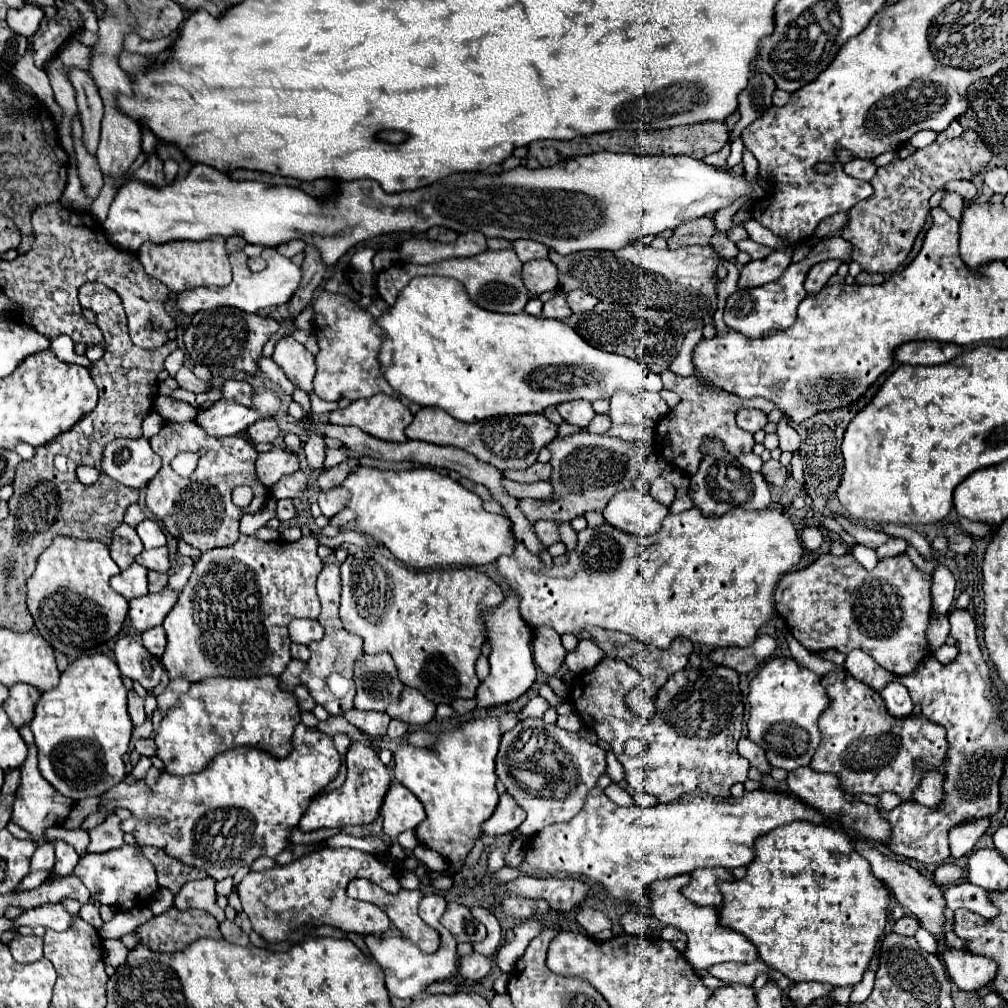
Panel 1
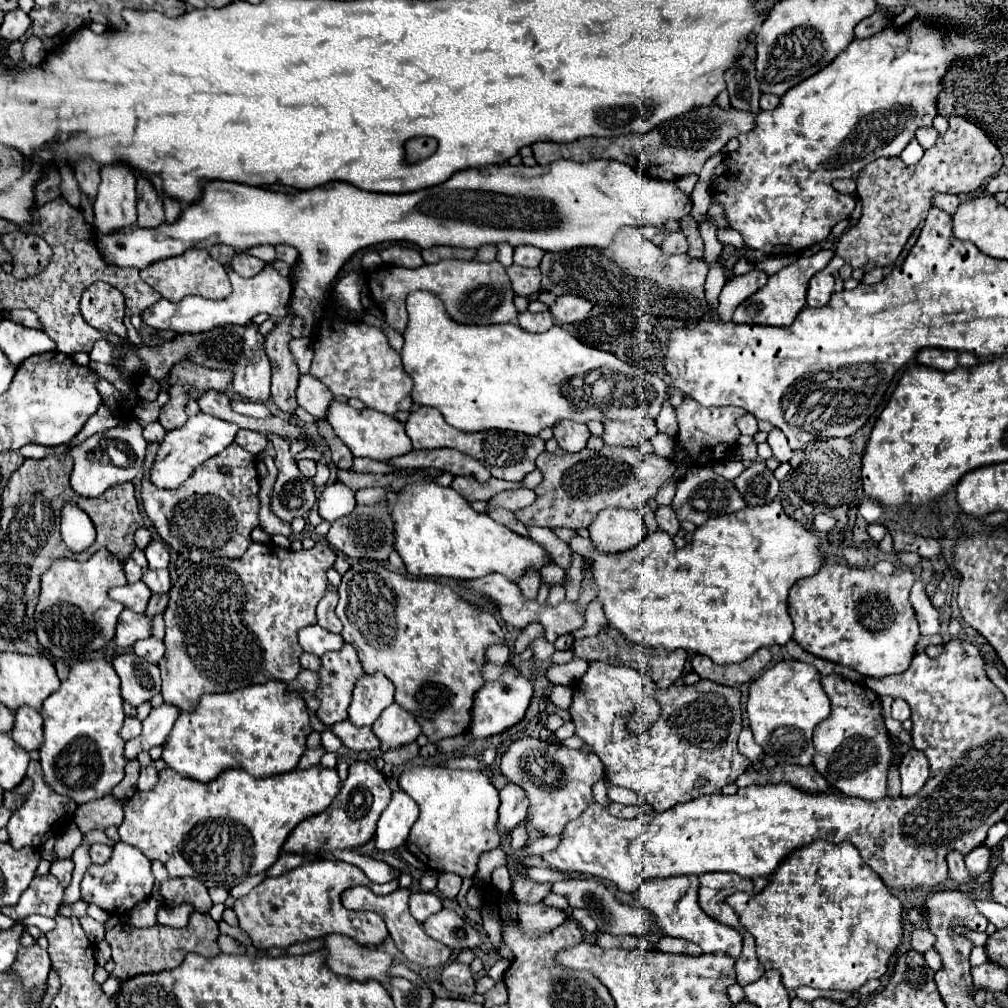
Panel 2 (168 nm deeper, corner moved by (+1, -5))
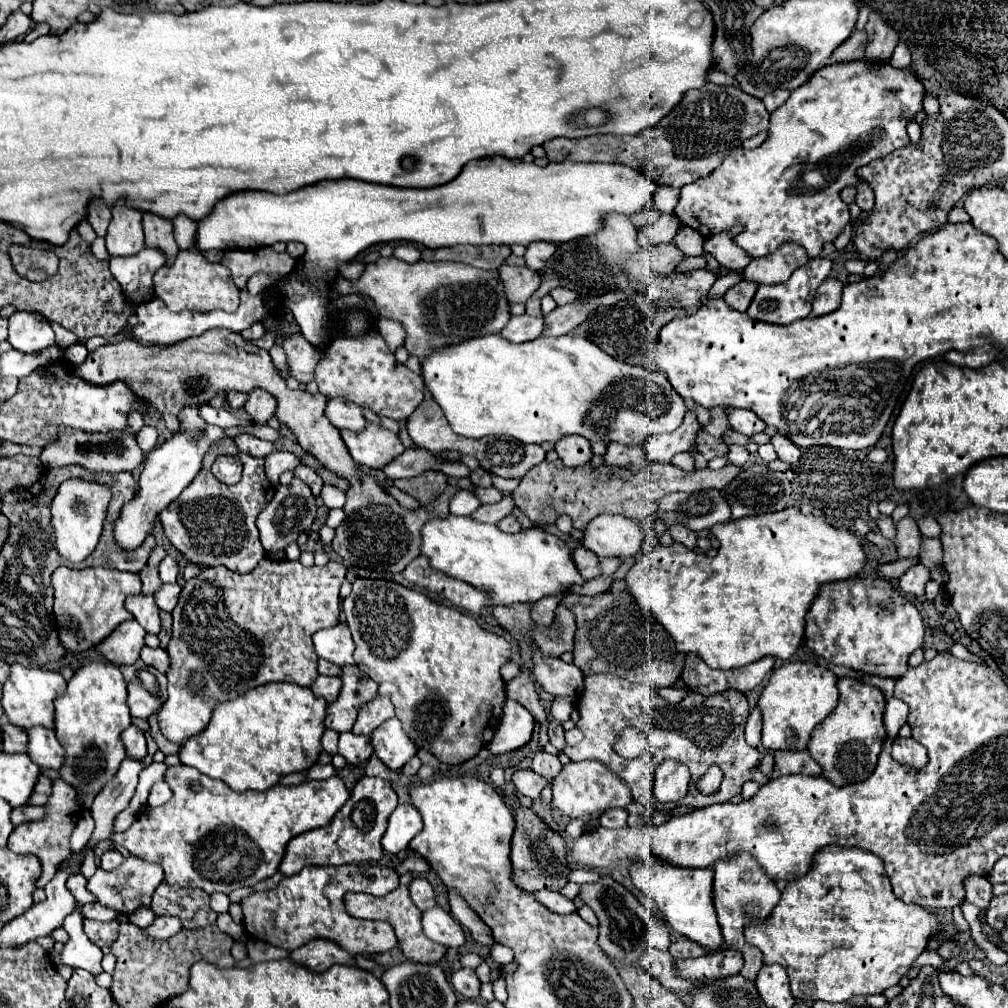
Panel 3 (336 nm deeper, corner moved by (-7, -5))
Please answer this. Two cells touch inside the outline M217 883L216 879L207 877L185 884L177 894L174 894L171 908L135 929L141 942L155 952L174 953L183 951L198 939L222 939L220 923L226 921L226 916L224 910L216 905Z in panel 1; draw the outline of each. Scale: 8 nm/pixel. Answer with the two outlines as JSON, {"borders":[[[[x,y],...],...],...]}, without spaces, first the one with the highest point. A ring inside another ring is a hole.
{"borders":[[[[207,877],[203,880],[191,881],[184,885],[177,894],[174,894],[176,909],[204,909],[217,918],[219,923],[226,921],[224,910],[216,905],[217,880]]],[[[175,906],[167,909],[165,913],[156,915],[156,918],[150,919],[142,927],[135,929],[140,936],[141,942],[147,945],[155,952],[174,953],[183,951],[192,942],[198,939],[222,939],[220,923],[215,916],[204,909],[176,909]]]]}

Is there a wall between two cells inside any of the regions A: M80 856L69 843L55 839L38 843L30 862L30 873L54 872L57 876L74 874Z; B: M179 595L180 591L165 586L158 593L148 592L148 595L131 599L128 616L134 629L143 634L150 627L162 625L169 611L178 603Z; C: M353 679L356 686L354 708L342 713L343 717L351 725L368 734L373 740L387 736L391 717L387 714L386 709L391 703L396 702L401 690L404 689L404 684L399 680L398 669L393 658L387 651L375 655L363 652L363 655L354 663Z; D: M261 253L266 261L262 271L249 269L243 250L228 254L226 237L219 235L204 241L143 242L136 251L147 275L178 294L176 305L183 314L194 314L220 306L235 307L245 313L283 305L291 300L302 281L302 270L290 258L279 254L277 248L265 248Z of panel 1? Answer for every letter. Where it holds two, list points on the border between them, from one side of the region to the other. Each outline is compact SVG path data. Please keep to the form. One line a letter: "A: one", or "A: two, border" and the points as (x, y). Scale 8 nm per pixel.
A: two, border (50, 841), (54, 851), (52, 871)
B: one
C: two, border (354, 708), (382, 710), (385, 712)
D: two, border (229, 254), (231, 279), (226, 285), (199, 285), (184, 289), (178, 294)

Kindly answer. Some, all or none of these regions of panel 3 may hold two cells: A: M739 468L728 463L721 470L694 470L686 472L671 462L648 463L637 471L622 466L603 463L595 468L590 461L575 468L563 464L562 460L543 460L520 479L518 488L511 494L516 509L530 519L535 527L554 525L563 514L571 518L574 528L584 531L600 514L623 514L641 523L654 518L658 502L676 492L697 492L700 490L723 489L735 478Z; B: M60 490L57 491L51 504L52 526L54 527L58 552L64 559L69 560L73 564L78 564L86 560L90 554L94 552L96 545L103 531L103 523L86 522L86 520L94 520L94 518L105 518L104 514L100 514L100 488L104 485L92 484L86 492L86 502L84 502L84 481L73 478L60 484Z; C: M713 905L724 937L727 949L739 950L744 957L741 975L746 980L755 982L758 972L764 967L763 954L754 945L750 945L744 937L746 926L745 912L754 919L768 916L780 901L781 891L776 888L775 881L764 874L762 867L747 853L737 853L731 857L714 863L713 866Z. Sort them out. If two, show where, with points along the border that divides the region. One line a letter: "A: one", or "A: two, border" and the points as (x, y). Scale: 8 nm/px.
A: one
B: one
C: one

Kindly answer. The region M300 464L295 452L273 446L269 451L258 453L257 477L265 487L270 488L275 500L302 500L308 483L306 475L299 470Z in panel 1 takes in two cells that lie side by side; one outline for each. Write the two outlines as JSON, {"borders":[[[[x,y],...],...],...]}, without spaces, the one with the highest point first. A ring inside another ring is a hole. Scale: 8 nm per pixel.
{"borders":[[[[273,446],[269,451],[258,453],[257,477],[265,487],[273,488],[284,476],[297,472],[300,464],[295,452]]],[[[297,470],[284,476],[273,488],[270,488],[270,494],[275,500],[285,498],[302,500],[303,491],[306,490],[307,485],[306,475]]]]}

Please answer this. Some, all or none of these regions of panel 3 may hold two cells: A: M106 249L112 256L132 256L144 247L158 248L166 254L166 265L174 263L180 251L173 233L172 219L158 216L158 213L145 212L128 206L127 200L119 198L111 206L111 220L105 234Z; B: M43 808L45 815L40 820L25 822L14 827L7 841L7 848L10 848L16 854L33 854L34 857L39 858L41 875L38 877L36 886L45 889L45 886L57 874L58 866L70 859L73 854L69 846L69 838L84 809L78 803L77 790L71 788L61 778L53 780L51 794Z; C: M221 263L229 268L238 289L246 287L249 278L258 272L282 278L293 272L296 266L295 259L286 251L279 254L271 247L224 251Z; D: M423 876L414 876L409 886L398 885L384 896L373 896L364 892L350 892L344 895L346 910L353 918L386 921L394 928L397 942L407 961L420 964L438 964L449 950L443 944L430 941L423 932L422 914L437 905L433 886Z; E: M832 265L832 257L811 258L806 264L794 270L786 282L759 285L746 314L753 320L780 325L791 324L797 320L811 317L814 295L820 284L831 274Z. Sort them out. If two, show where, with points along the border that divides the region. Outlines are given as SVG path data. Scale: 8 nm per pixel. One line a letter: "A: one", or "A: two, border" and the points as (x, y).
A: two, border (141, 211), (143, 229), (145, 246)
B: one
C: one
D: two, border (407, 886), (413, 903), (422, 913)
E: one

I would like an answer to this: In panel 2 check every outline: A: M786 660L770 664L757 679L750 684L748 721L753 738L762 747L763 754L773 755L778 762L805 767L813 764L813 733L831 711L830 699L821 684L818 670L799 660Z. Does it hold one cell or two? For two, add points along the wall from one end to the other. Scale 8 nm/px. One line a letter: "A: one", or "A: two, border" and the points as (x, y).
A: one

